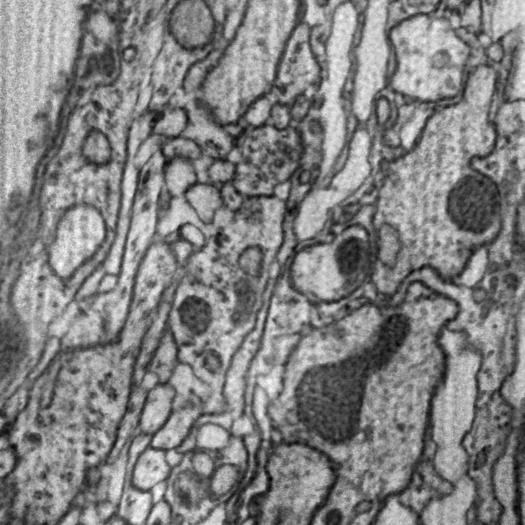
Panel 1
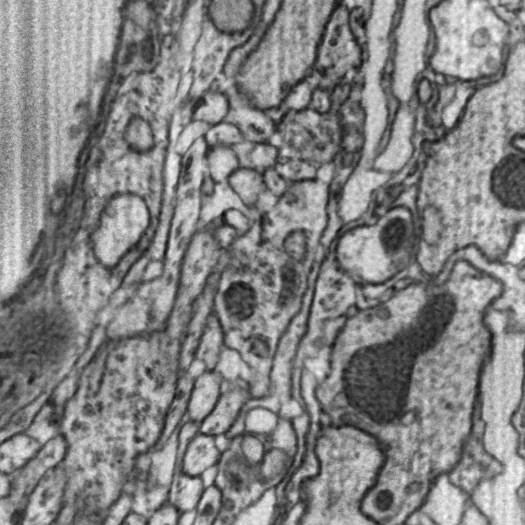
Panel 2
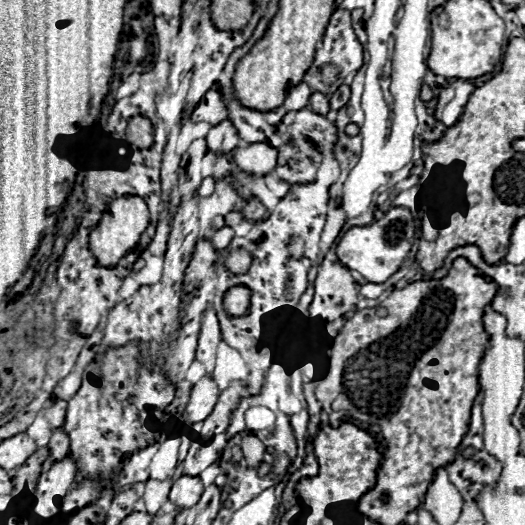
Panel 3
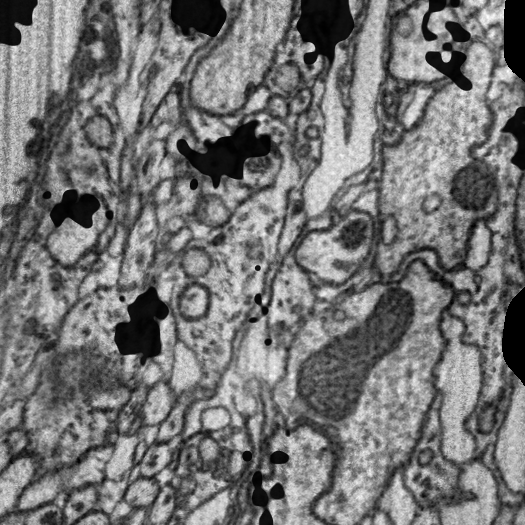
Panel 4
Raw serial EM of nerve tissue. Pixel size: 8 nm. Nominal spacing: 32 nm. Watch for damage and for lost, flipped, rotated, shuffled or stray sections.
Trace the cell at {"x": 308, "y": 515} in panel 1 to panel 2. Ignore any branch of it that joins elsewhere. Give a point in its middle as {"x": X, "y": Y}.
{"x": 349, "y": 459}

